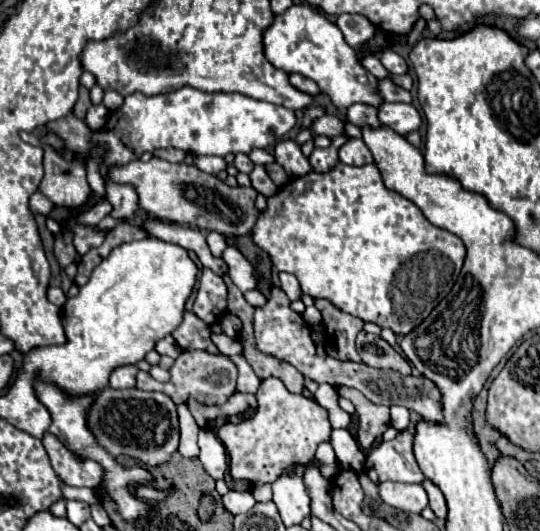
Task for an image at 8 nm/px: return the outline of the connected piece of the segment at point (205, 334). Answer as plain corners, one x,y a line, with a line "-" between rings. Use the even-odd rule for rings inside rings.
186,312
182,320
182,350
206,350
208,354
220,354
210,338
210,326
204,324
196,314

